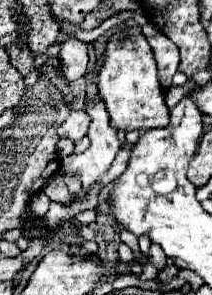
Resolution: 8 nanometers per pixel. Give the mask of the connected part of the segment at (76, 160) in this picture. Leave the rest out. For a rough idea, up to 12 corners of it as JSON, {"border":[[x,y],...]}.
{"border":[[99,97],[87,107],[89,149],[61,159],[85,193],[109,171],[121,147]]}

